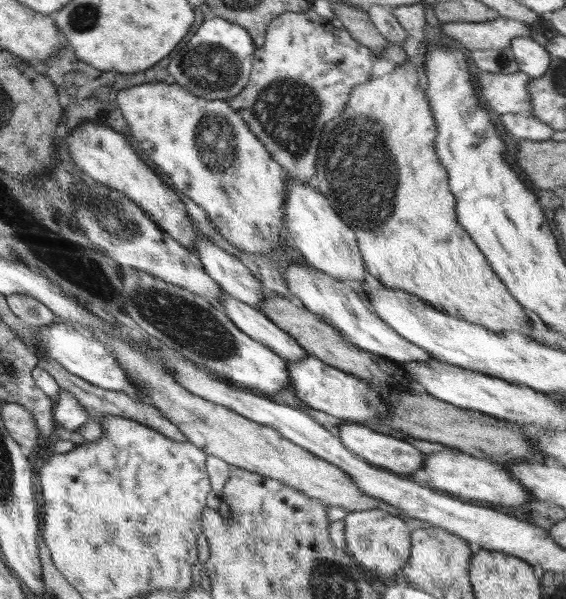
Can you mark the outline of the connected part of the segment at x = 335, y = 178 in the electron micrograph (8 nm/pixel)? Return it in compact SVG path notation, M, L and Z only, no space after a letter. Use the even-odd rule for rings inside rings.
M411 61L405 62L403 66L393 67L393 71L383 76L370 77L369 81L356 85L349 96L349 103L345 113L335 117L331 123L327 123L321 131L321 145L317 153L316 174L312 184L329 200L331 208L343 220L343 223L350 227L356 235L358 248L360 249L366 270L376 277L382 285L393 289L402 289L411 295L416 295L419 299L426 301L435 309L445 312L451 317L464 319L475 325L482 325L491 331L501 333L503 331L521 331L530 335L531 329L524 307L509 293L506 285L497 277L495 270L489 265L485 254L475 245L471 236L458 222L455 209L455 196L451 193L448 184L447 170L440 164L436 156L434 141L436 138L436 121L432 114L430 103L425 98L423 90L419 88L419 75L417 69L413 67Z

